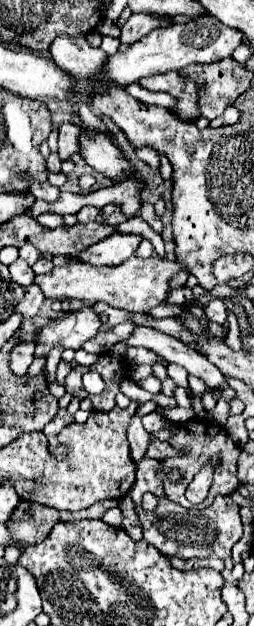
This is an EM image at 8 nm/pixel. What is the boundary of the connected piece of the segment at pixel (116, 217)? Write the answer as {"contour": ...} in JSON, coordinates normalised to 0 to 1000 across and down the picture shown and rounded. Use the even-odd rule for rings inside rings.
{"contour":[[[469,327],[406,331],[406,343],[413,343],[413,356],[437,356],[437,359],[469,359],[469,356],[500,353],[500,343],[484,343]]]}

